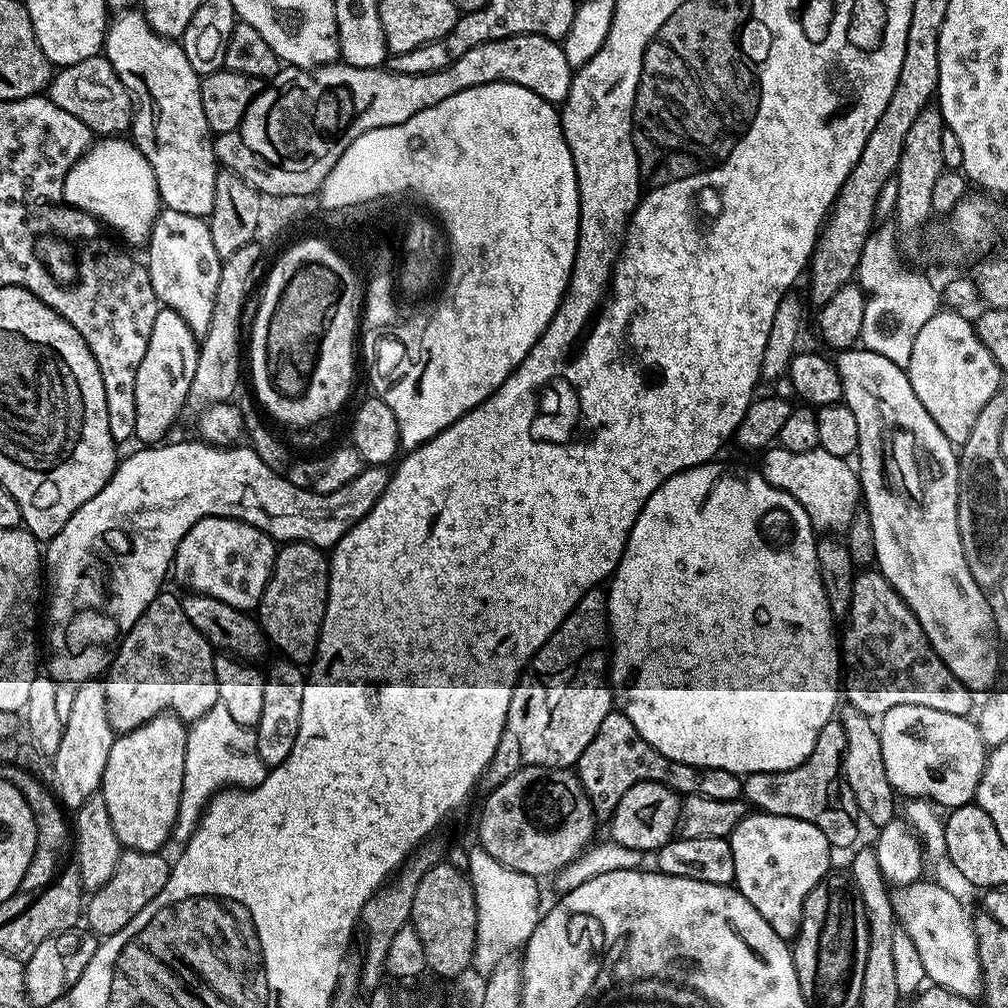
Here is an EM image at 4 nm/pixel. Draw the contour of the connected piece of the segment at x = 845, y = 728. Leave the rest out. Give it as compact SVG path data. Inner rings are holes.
M845 703L839 709L838 719L842 731L846 734L846 754L842 762L842 770L846 778L846 786L854 793L854 802L858 806L861 817L873 824L873 829L880 829L890 821L897 819L896 793L890 786L890 778L886 778L886 762L882 762L882 742L873 717L862 714L854 705Z

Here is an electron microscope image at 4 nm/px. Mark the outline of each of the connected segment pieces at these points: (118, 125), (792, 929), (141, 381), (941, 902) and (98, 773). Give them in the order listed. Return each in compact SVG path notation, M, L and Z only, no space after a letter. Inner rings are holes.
M102 54L86 58L86 62L63 65L53 75L47 86L46 95L49 100L54 102L54 106L62 106L62 110L66 110L66 114L74 114L74 118L78 118L78 122L86 125L97 137L112 138L117 134L127 133L131 129L134 111L132 95L124 89L118 74L114 74L114 66L110 66L110 62Z
M756 810L734 826L727 842L734 854L736 891L746 897L766 922L770 922L774 934L791 941L800 928L802 910L810 890L814 890L821 878L830 872L828 863L834 849L826 834L810 822Z
M161 307L160 313L154 318L154 330L150 330L150 342L146 346L146 355L142 358L142 366L138 366L138 378L134 378L135 439L144 446L155 446L165 439L164 436L176 424L180 411L185 411L190 394L190 382L196 377L198 362L198 338L186 326L182 314Z
M927 878L899 885L891 898L899 927L910 934L922 957L925 977L937 988L945 988L959 996L979 997L984 990L982 966L974 916L971 911L968 913L967 906L950 889L931 884Z
M97 678L75 685L74 703L70 720L64 724L62 743L58 754L51 757L56 782L54 793L56 799L65 809L75 810L86 802L86 798L97 795L104 783L106 758L110 758L110 746L114 733L106 718L106 690L104 680Z

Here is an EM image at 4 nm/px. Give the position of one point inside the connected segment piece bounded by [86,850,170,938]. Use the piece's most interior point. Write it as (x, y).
(138, 879)

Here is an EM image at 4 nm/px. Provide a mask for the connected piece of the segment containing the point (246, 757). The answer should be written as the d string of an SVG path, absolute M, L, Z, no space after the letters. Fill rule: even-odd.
M215 704L188 728L186 770L182 778L182 798L178 806L175 839L186 842L196 833L200 816L212 797L225 790L256 788L268 777L269 771L269 765L262 762L262 754L258 754L255 731L238 726L226 706Z

